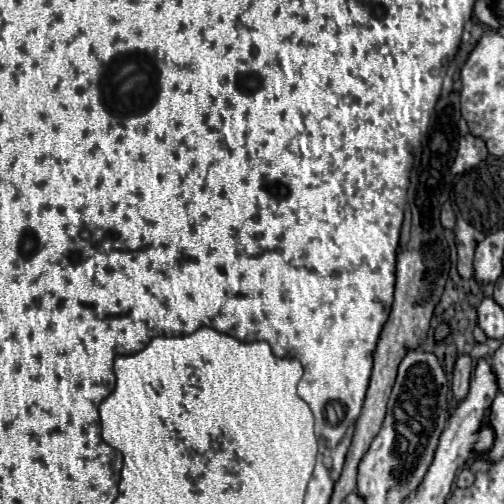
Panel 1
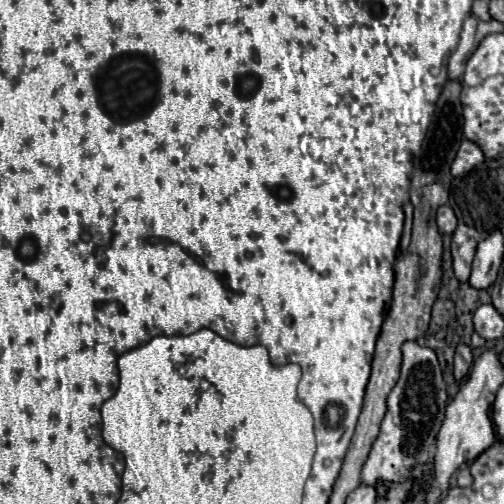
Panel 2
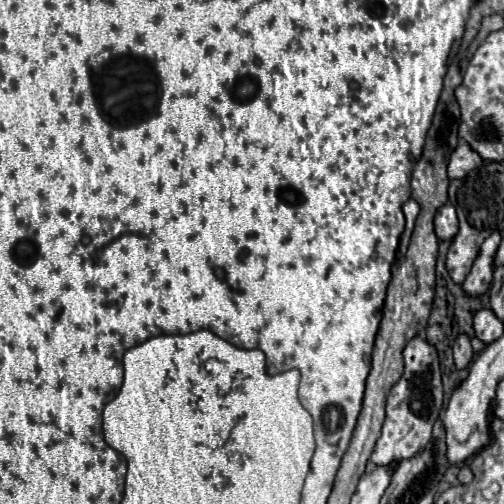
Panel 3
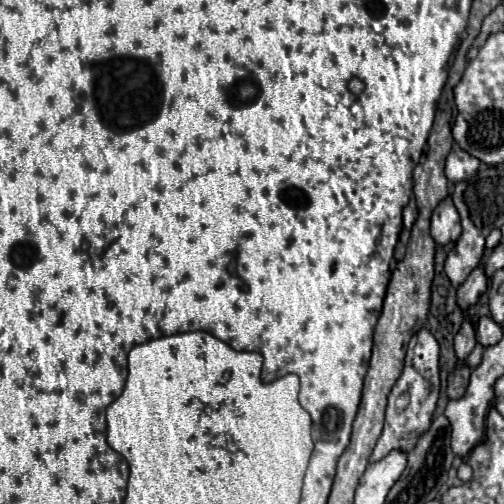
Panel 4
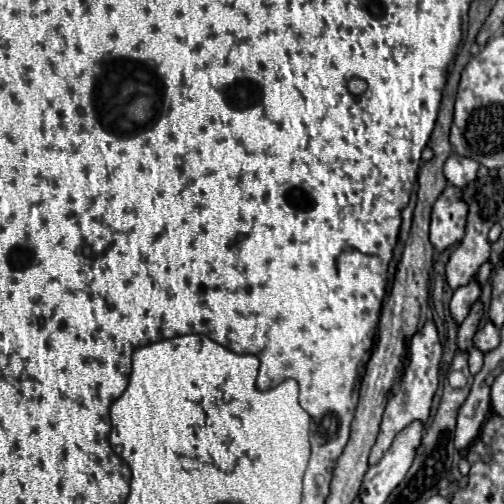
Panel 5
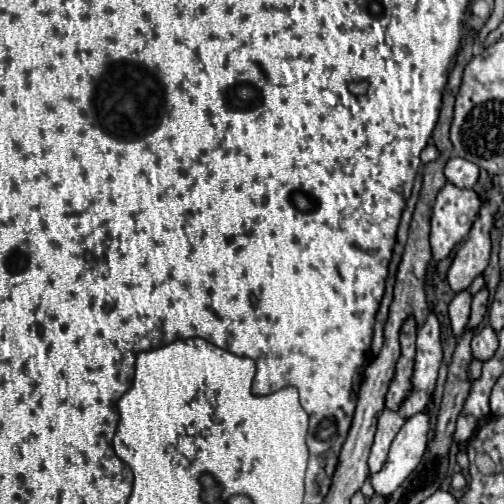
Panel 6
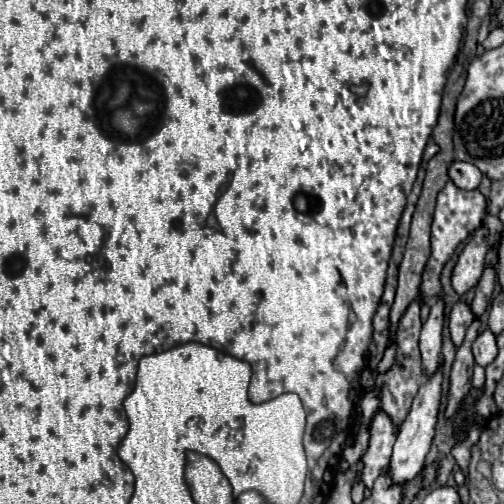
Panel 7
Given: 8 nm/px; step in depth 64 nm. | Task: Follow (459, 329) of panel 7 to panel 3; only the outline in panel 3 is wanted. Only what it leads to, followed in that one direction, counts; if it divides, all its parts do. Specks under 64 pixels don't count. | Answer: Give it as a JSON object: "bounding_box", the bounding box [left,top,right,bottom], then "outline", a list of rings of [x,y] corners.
{"bounding_box":[462,232,502,298],"outline":[[[492,232],[484,240],[484,244],[480,248],[480,256],[476,258],[476,264],[472,266],[468,278],[462,284],[462,290],[468,296],[474,298],[474,296],[480,296],[488,290],[488,286],[492,282],[492,272],[494,272],[494,254],[500,246],[500,240],[502,240],[502,236],[498,232]]]}

